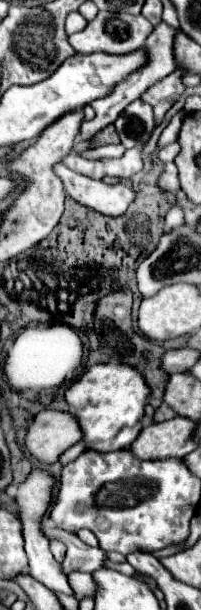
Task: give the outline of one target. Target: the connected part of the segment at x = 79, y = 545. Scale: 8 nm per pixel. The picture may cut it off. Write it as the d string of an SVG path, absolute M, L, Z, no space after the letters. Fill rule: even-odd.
M45 527L45 535L47 537L57 537L67 545L67 555L61 563L61 569L65 571L65 575L73 573L73 571L97 571L103 567L105 563L105 551L103 549L93 549L89 545L85 545L75 533L67 533L55 527Z

